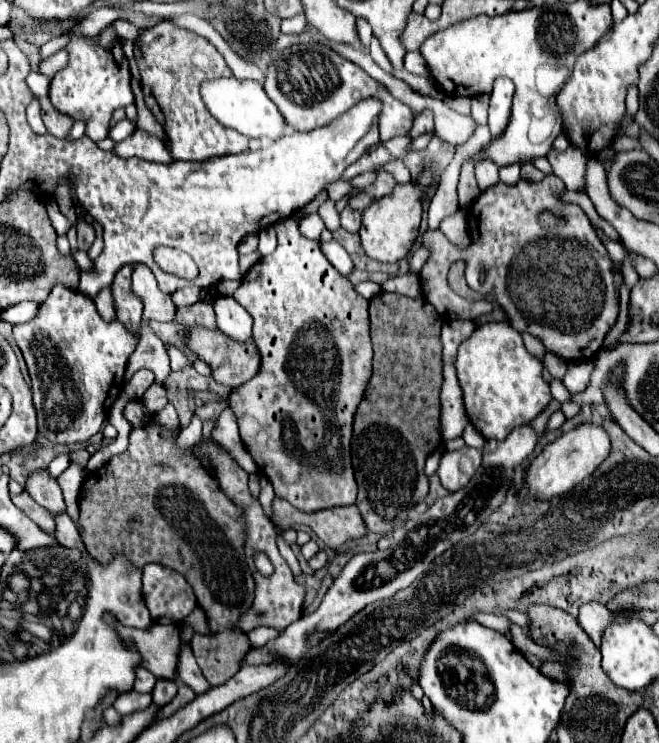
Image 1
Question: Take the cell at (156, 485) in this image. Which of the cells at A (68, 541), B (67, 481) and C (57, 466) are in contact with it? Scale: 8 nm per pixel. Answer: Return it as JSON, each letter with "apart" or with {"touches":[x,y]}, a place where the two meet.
{"A":{"touches":[83,542]},"B":{"touches":[76,503]},"C":"apart"}

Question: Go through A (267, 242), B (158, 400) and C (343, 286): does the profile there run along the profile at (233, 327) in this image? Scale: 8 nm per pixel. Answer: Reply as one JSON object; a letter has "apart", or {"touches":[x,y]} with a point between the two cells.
{"A":"apart","B":"apart","C":{"touches":[248,314]}}

